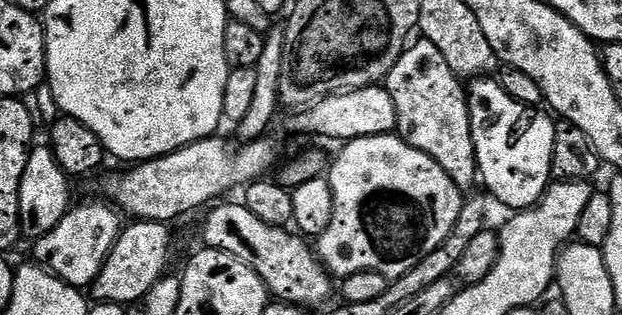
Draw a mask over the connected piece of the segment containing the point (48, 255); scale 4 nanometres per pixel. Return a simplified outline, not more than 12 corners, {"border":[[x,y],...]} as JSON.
{"border":[[75,204],[33,260],[79,291],[94,284],[119,210]]}

